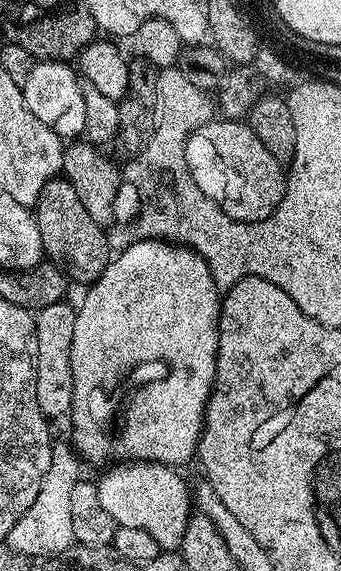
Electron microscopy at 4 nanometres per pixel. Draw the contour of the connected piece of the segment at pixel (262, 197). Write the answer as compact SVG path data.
M214 121L205 123L198 129L192 131L185 146L187 165L191 173L196 175L197 183L203 189L203 193L212 195L221 204L223 213L230 215L232 219L238 219L244 223L263 221L279 205L279 201L285 192L286 172L282 163L263 146L263 141L255 137L255 133L249 128L245 121Z

